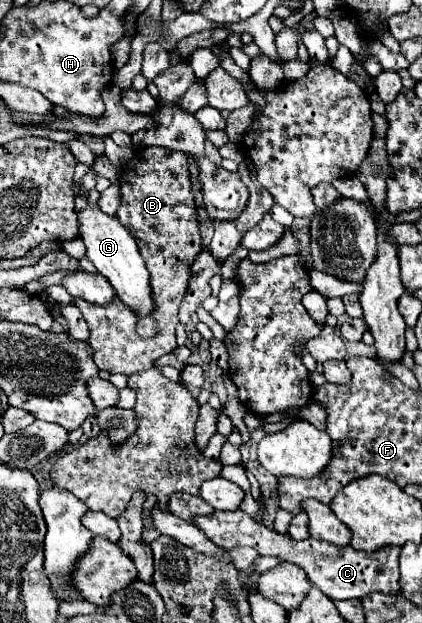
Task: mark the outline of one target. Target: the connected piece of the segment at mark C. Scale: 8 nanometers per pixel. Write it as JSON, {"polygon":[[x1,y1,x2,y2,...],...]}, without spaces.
{"polygon":[[237,509,237,511,215,511,211,517,199,517,199,519,195,519,195,525,213,543,217,543,223,549,235,549,235,547,247,545,247,547,257,549,259,555,273,555,273,557,279,557,283,561,291,561,291,563,299,565,309,575,309,581,315,587,319,587,333,601,335,599,357,599,357,597,369,595,373,591,379,591,379,593,395,593,395,591,399,591,399,561,397,559,399,559,401,547,381,547,381,551,373,551,373,555,369,555,367,551,357,551,351,545,331,547,331,543,325,543,325,541,319,541,319,539,311,539,311,537,305,539,305,541,293,541,287,535,281,535,281,533,277,533,273,529,267,529,261,521,249,517,241,509]]}

